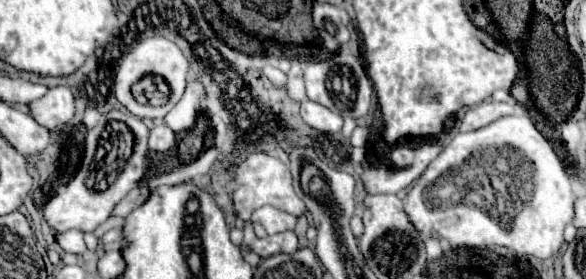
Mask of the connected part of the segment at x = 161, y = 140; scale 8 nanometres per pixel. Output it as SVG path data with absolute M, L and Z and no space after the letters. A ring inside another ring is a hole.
M164 123L154 125L154 129L150 131L148 149L154 153L168 153L174 145L176 145L176 133Z

